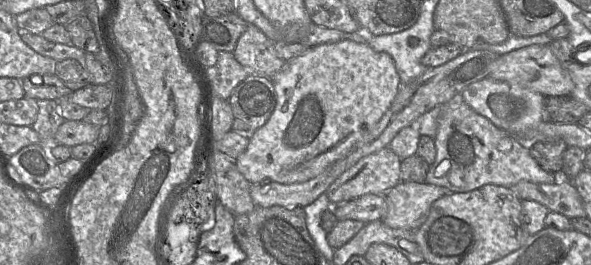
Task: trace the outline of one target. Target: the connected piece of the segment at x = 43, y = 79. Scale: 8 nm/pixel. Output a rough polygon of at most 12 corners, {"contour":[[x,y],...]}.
{"contour":[[54,74],[23,78],[26,98],[61,99],[74,92]]}

